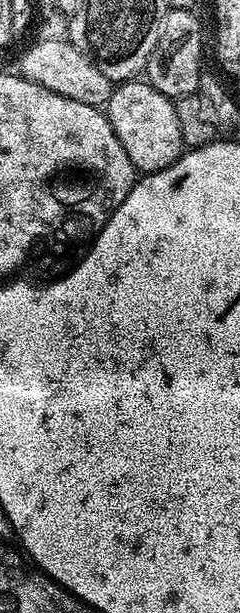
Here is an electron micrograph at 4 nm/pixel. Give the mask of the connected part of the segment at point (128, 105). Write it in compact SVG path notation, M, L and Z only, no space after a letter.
M143 79L117 83L108 99L106 115L118 142L122 142L122 150L130 154L130 162L137 173L160 172L179 160L185 151L175 103Z

